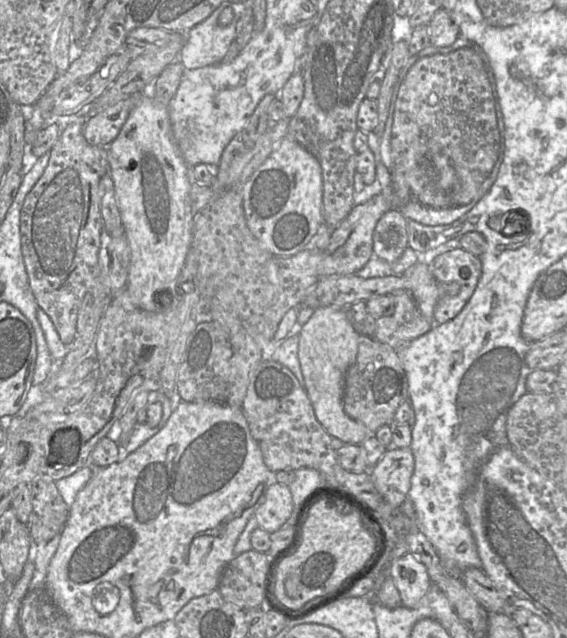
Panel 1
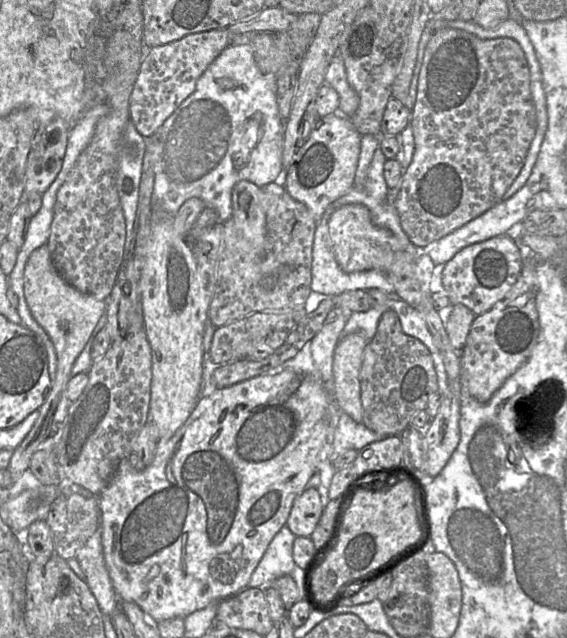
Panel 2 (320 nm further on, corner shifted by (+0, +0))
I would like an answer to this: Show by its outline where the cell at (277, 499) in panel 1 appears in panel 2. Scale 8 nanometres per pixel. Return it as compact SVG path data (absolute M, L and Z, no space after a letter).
M306 488L294 500L286 526L296 537L310 537L326 504L316 488Z

